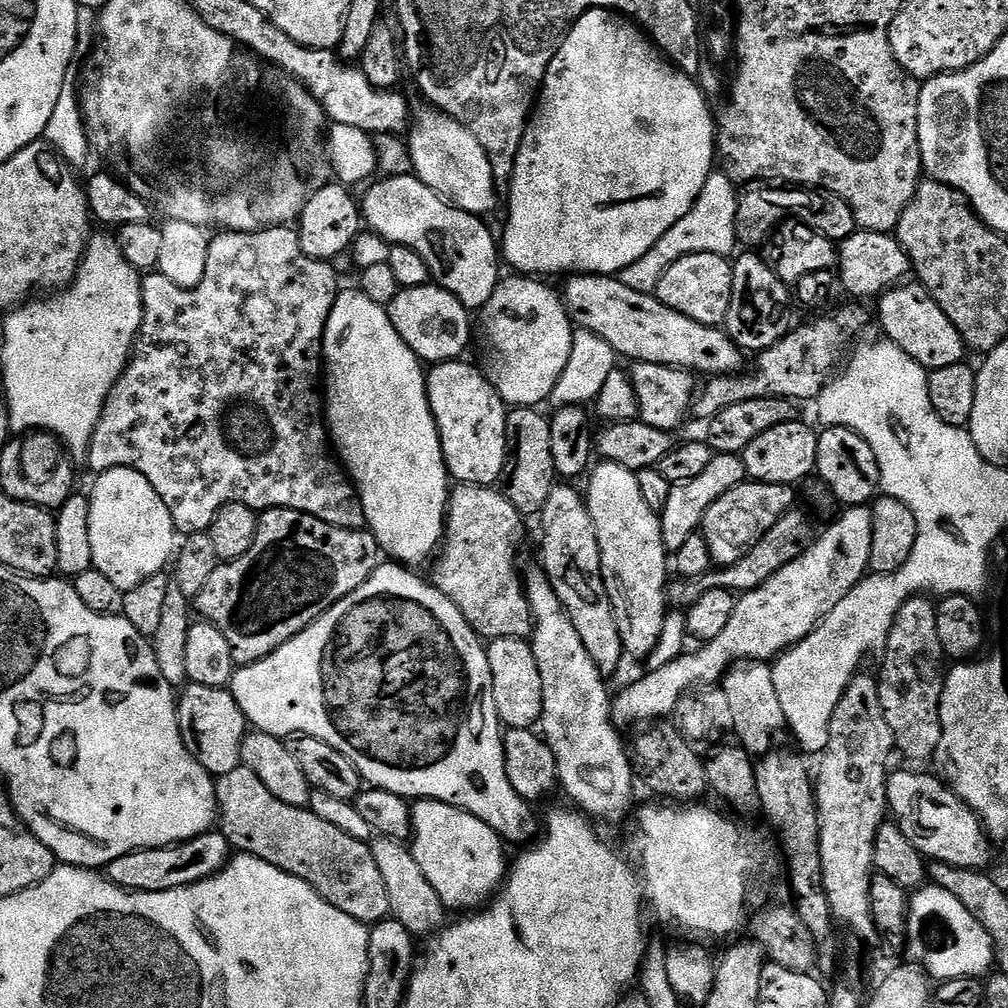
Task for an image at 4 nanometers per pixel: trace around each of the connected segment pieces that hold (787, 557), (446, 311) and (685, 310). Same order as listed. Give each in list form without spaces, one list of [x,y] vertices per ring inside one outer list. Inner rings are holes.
[[[788,511],[738,562],[725,568],[717,567],[696,580],[673,579],[668,586],[669,605],[673,609],[686,610],[690,606],[694,606],[694,602],[698,602],[698,598],[702,598],[702,594],[706,594],[706,590],[721,588],[727,592],[743,594],[762,586],[762,582],[766,582],[766,578],[778,574],[778,570],[782,570],[782,566],[794,562],[794,558],[802,555],[812,544],[814,539],[812,524],[802,513],[796,511]]]
[[[435,282],[426,286],[401,288],[400,293],[386,307],[394,330],[398,330],[402,342],[410,346],[410,350],[421,362],[433,365],[447,360],[459,360],[465,355],[464,351],[472,336],[474,340],[474,324],[468,321],[469,309],[458,302],[454,294]]]
[[[690,254],[666,274],[662,274],[662,282],[658,282],[655,297],[670,310],[678,310],[678,314],[686,314],[686,318],[694,318],[694,322],[720,326],[728,319],[730,310],[730,294],[732,293],[732,266],[727,256],[718,254]]]

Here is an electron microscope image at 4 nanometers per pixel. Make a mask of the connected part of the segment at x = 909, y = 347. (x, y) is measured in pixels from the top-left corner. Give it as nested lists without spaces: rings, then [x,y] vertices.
[[[901,282],[879,297],[880,328],[884,331],[881,333],[929,372],[965,363],[966,345],[962,334],[958,334],[958,326],[946,318],[946,310],[934,302],[934,298],[921,284],[908,283]]]

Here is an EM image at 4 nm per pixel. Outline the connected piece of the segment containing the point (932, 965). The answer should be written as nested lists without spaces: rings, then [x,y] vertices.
[[[921,886],[911,893],[906,952],[936,982],[967,976],[987,977],[993,971],[996,958],[990,934],[986,934],[982,922],[978,922],[978,918],[950,894],[950,890],[935,886]]]

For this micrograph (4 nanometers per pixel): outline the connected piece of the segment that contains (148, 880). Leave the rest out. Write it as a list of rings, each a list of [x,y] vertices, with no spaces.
[[[218,830],[204,832],[181,844],[171,844],[165,848],[143,848],[122,858],[114,858],[106,869],[110,882],[130,892],[165,892],[182,886],[190,886],[218,874],[230,859],[228,839]]]

